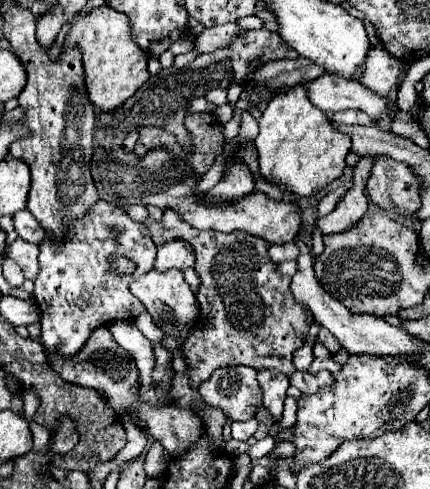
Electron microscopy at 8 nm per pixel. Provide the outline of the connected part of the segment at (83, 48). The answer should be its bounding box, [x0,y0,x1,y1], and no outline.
[64,6,148,110]

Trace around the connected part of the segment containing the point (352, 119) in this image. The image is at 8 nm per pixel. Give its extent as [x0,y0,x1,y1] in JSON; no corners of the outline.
[332,110,372,126]

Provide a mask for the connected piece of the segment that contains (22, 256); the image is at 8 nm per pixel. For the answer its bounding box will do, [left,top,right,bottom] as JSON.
[8,238,40,280]

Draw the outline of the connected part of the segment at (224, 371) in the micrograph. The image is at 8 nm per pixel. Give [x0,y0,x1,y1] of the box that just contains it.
[198,366,262,420]

